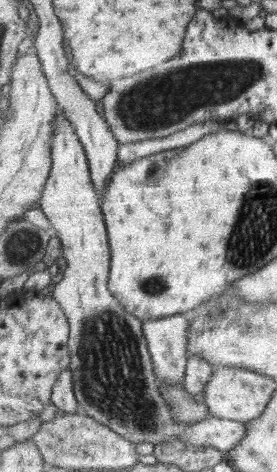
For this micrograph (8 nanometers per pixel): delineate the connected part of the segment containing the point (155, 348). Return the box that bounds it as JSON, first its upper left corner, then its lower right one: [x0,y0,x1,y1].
[143,314,189,385]

